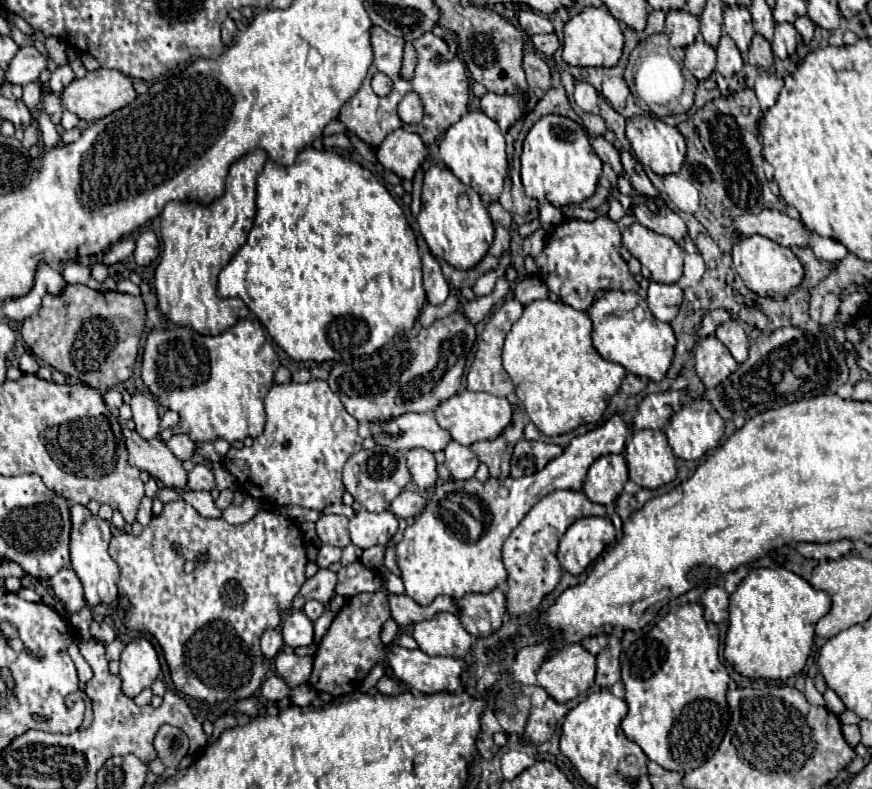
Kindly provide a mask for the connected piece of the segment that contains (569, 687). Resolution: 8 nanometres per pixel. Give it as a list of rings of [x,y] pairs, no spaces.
[[[581,643],[563,645],[555,655],[547,657],[539,671],[537,683],[557,703],[567,703],[585,693],[595,679],[595,655]]]

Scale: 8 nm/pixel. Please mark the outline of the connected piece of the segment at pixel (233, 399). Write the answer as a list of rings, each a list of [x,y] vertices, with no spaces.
[[[239,319],[219,335],[201,335],[183,325],[153,329],[143,351],[141,379],[163,407],[179,413],[179,423],[173,429],[165,429],[161,433],[163,439],[185,433],[193,441],[213,443],[215,439],[225,439],[233,443],[263,433],[263,399],[273,387],[277,369],[277,353],[267,341],[261,323]]]

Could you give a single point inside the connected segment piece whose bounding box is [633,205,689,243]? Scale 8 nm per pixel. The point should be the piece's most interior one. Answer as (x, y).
(672, 225)

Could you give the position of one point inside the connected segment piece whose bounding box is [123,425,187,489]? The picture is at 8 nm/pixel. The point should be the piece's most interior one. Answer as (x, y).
(153, 456)

